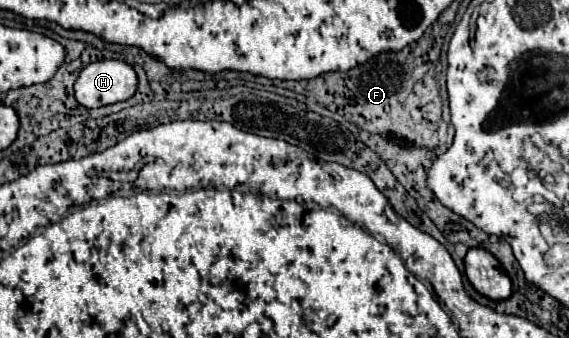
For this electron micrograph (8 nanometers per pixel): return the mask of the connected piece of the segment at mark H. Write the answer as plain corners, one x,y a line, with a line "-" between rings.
120,60
88,64
74,82
76,102
86,108
100,108
128,100
136,92
136,72

